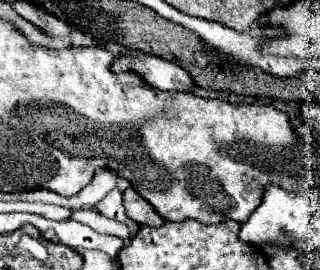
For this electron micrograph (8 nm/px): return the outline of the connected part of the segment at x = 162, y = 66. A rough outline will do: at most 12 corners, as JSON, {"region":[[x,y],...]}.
{"region":[[120,54],[110,70],[158,90],[190,92],[192,78],[154,54]]}

